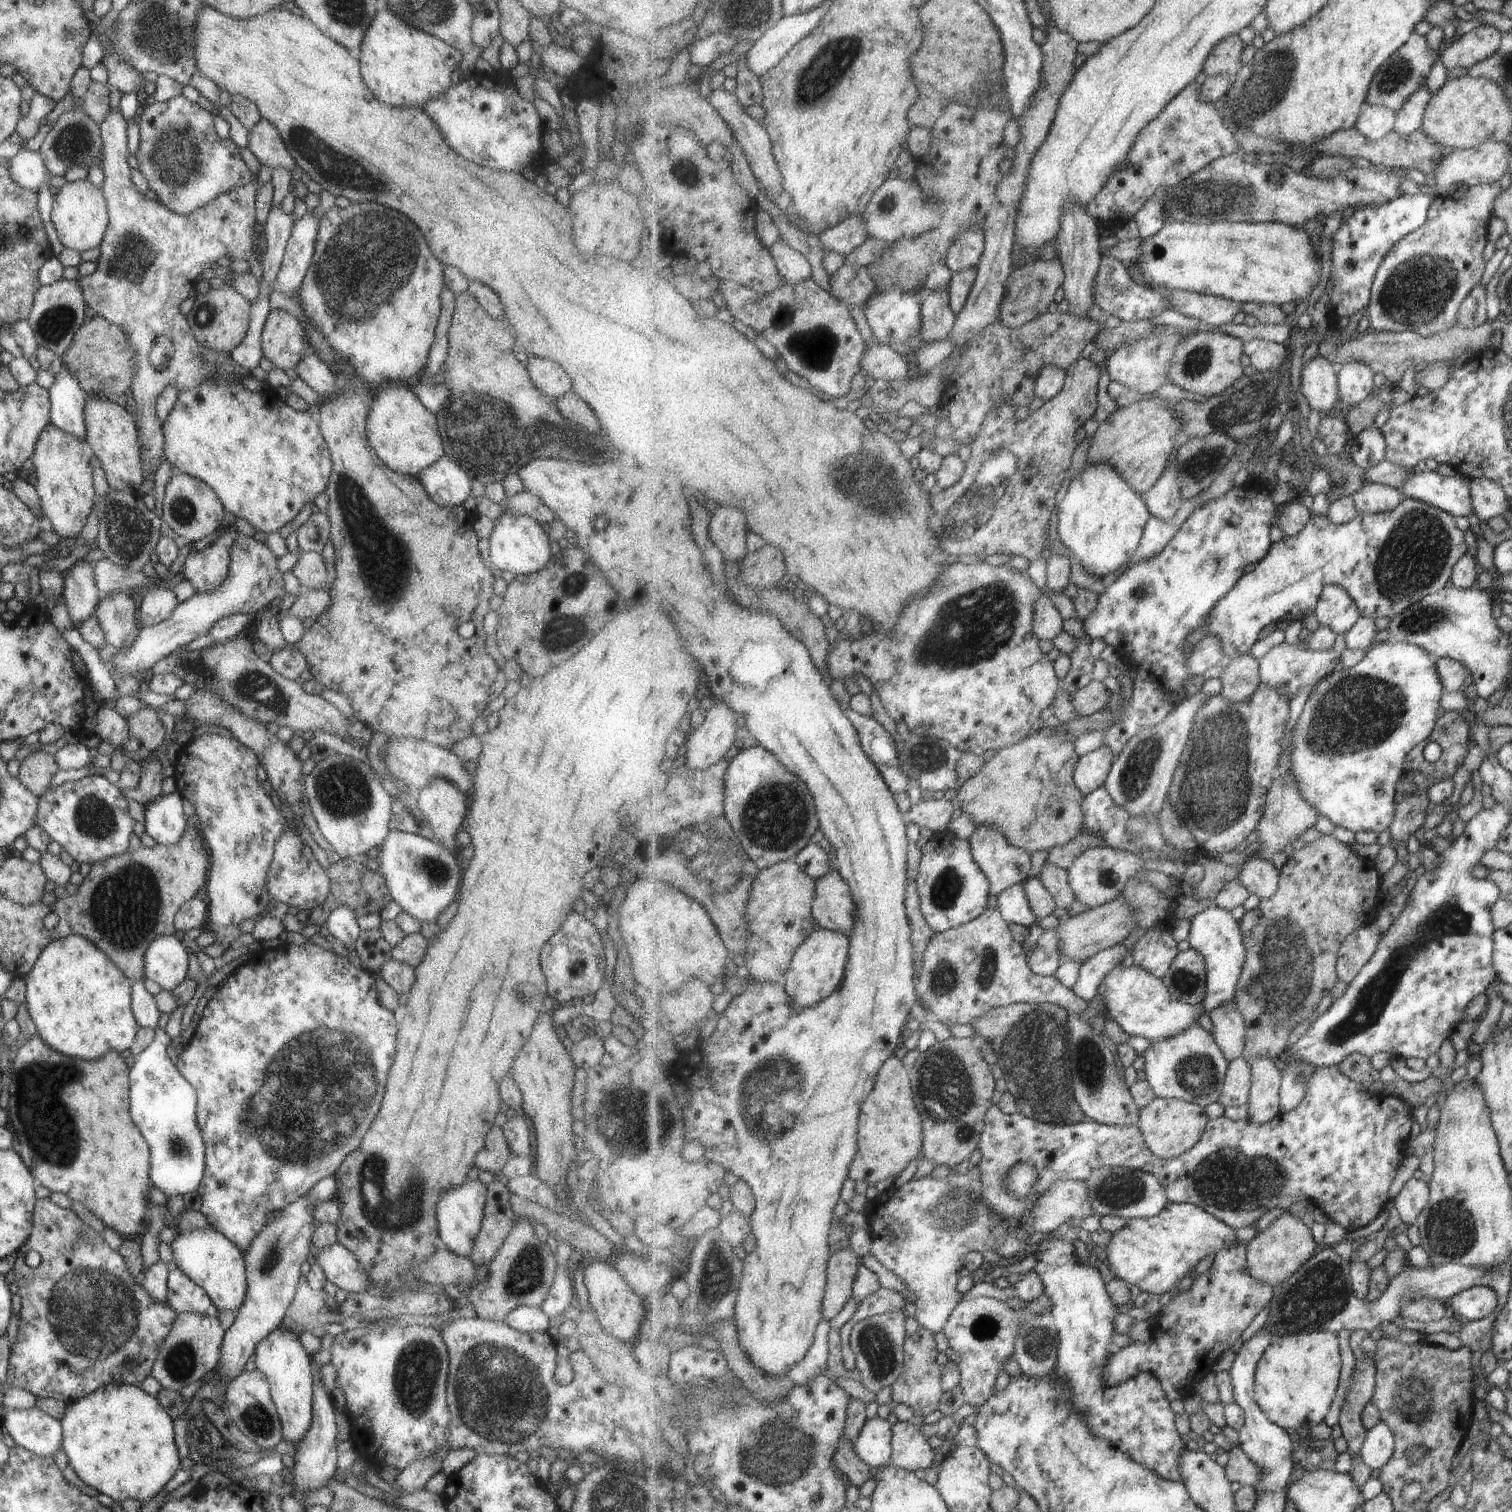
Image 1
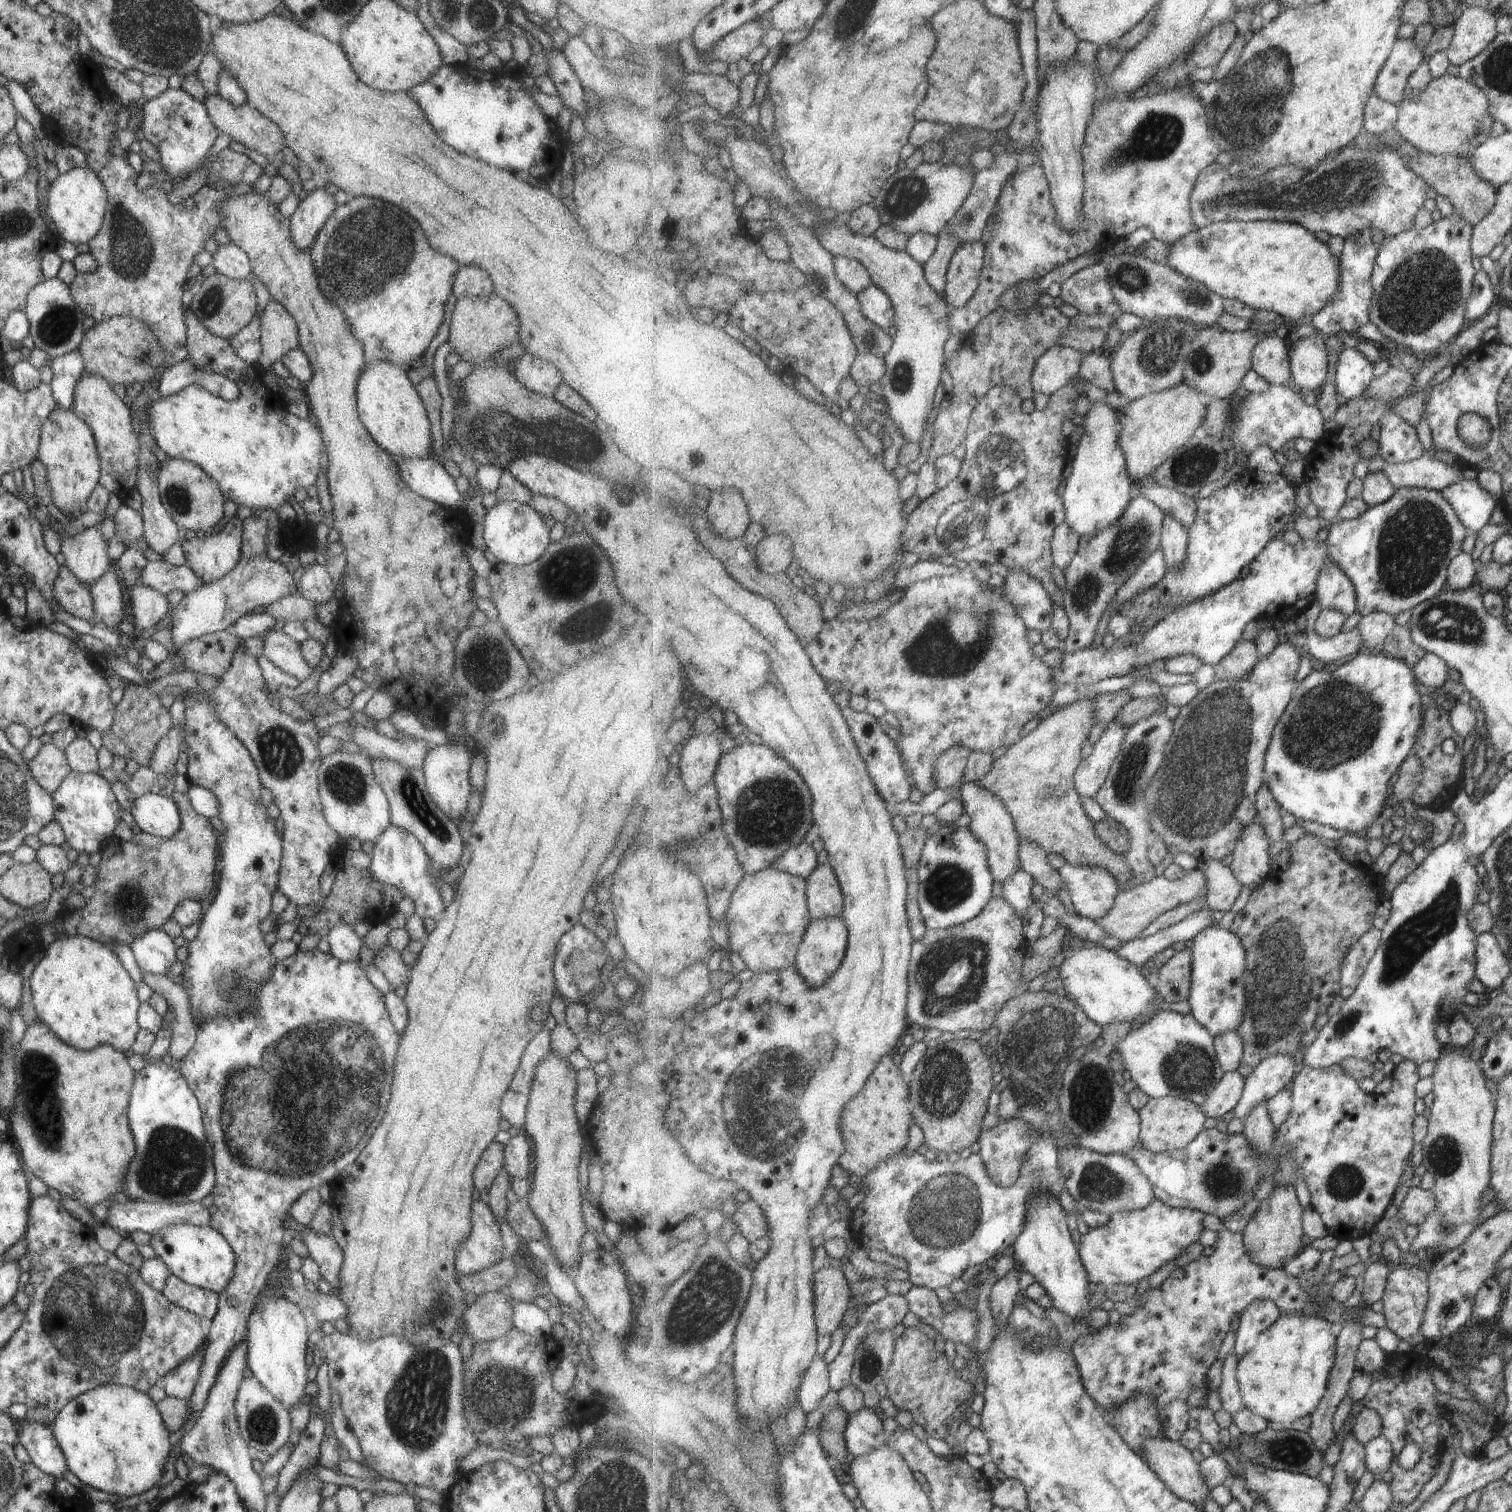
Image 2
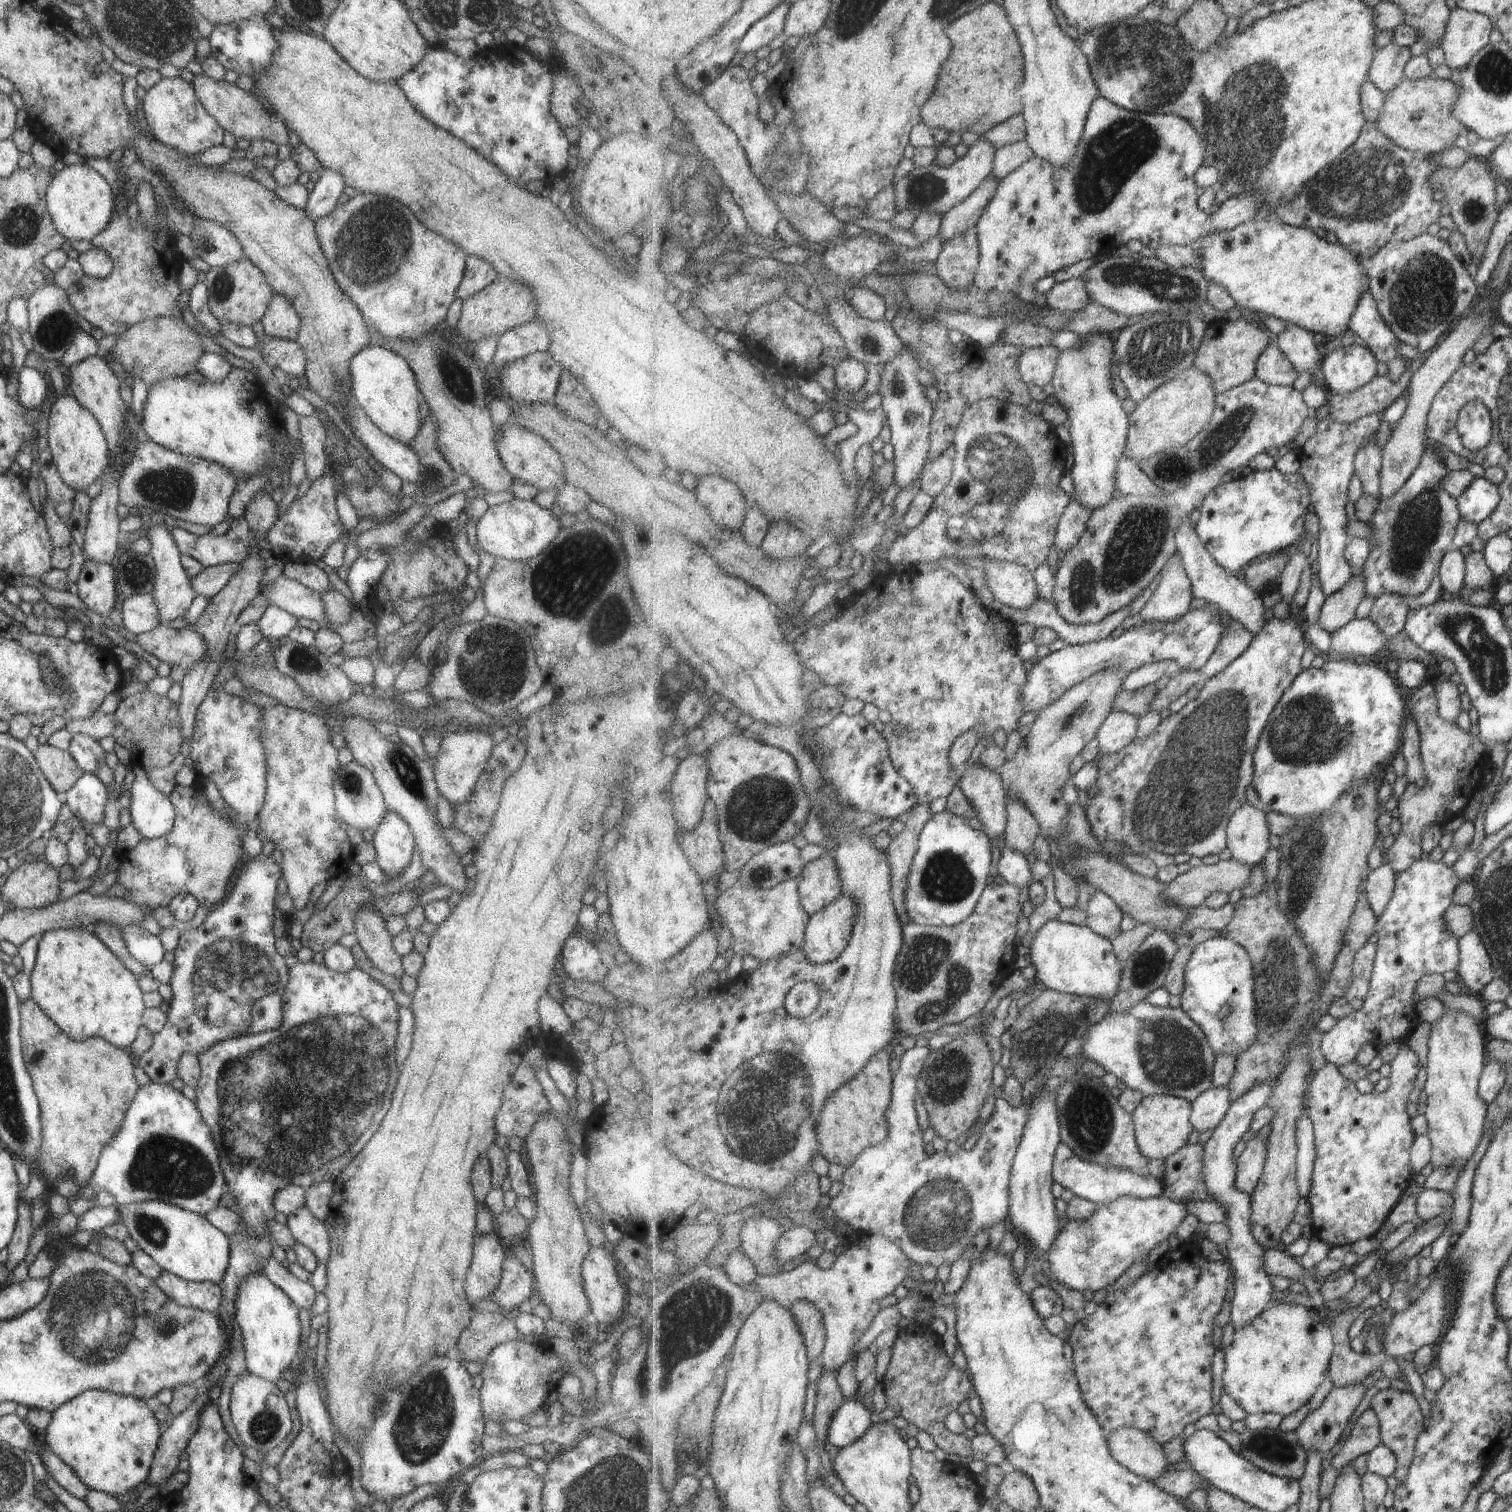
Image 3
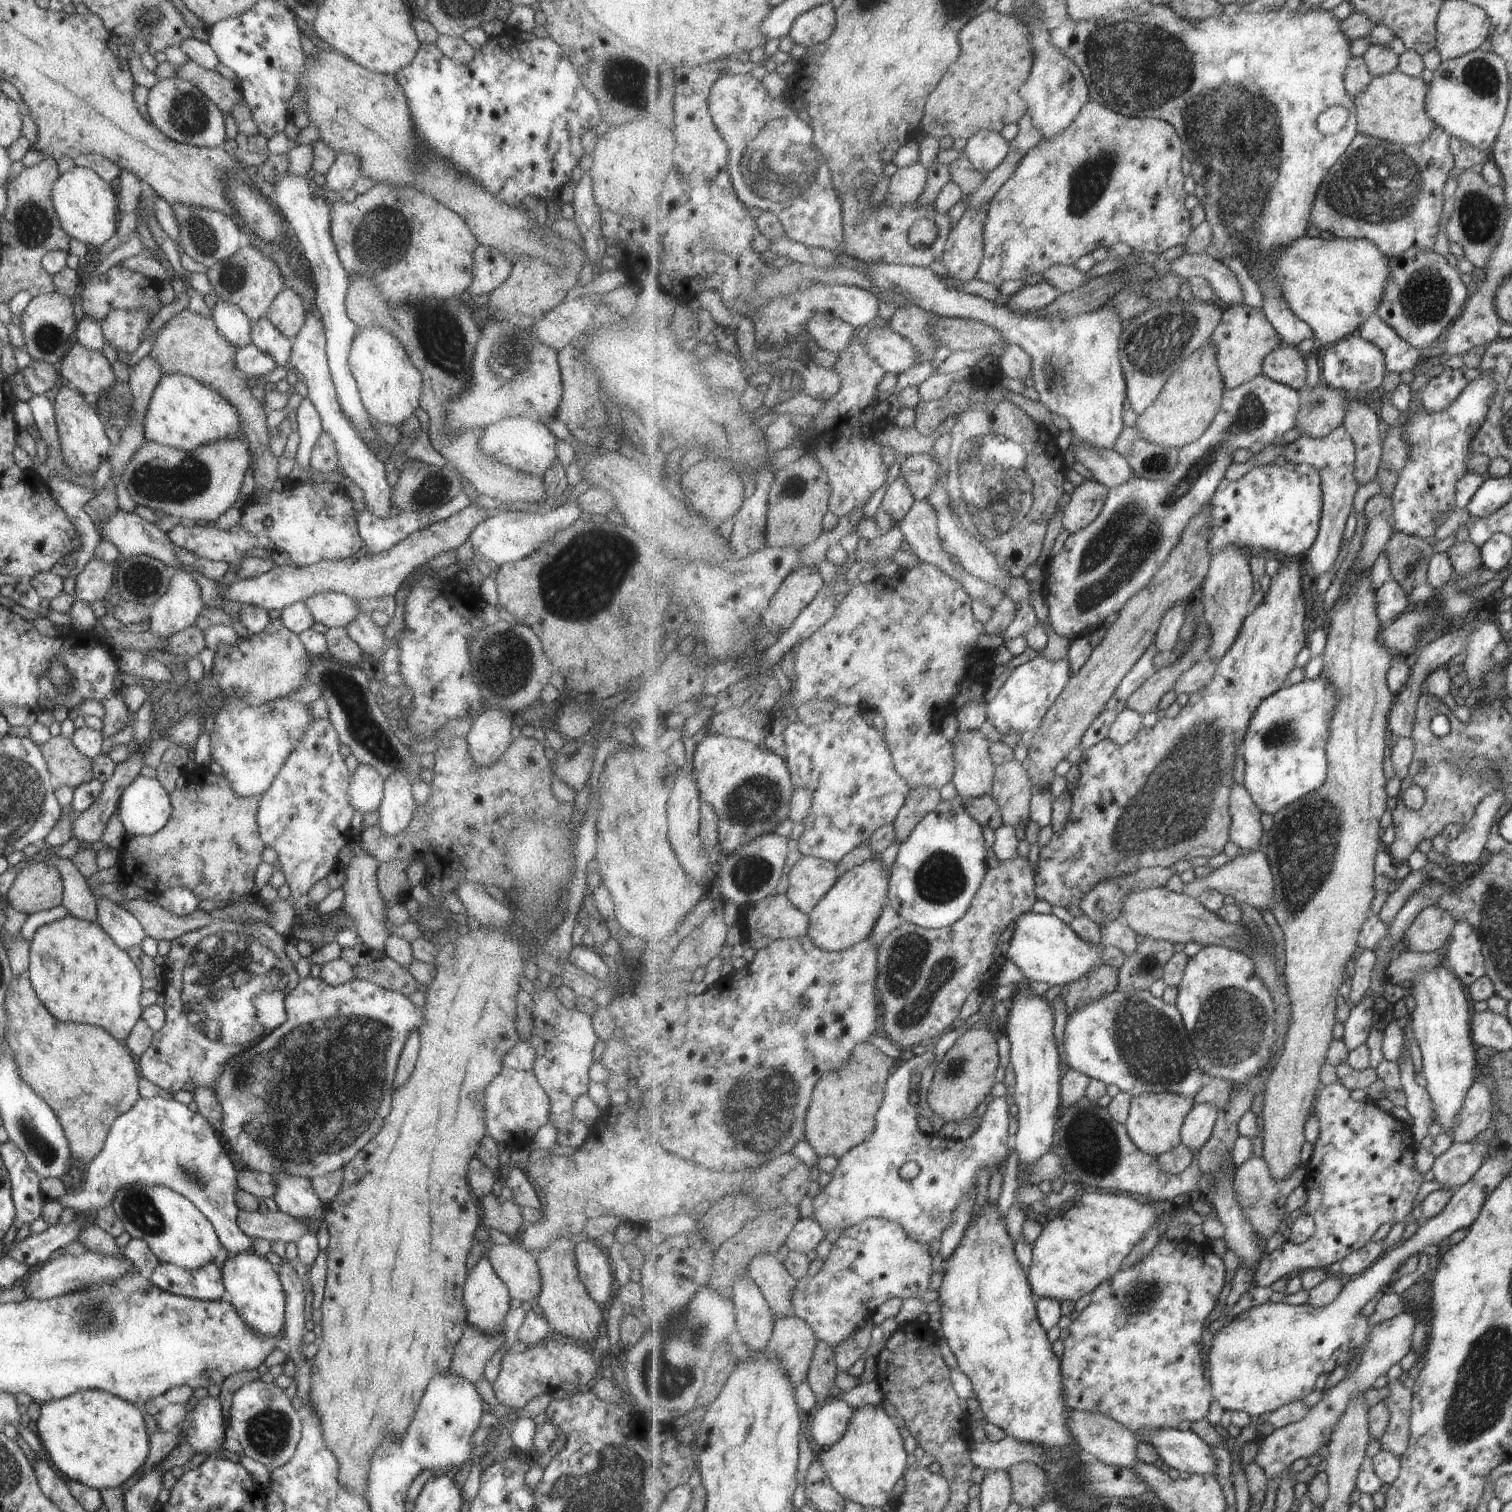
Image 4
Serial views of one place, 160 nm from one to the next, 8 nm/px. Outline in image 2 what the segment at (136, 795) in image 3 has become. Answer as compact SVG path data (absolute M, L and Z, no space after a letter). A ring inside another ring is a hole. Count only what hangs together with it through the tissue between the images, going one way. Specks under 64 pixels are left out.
M157 792L135 797L128 811L140 830L154 837L173 836L180 825L181 814L175 801Z

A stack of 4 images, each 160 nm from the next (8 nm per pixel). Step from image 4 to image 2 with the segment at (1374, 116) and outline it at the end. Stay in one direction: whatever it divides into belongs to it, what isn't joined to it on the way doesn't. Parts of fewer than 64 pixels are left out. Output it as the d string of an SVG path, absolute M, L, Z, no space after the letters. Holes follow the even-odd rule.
M1446 72L1434 77L1420 95L1403 99L1398 109L1395 133L1419 151L1431 155L1471 156L1475 148L1487 140L1493 121L1489 114L1489 100L1482 90L1471 81Z

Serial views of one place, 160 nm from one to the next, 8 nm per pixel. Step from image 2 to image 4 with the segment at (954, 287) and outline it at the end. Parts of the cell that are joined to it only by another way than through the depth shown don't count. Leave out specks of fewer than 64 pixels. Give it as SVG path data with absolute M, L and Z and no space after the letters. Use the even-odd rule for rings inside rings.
M990 204L971 208L960 216L943 252L942 265L961 282L978 278L985 254L985 231Z

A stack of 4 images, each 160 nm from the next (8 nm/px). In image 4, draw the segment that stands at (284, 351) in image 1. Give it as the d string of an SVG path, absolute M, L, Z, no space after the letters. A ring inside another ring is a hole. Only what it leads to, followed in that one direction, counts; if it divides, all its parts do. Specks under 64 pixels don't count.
M284 288L271 300L265 318L284 338L293 340L302 328L306 314L301 298Z

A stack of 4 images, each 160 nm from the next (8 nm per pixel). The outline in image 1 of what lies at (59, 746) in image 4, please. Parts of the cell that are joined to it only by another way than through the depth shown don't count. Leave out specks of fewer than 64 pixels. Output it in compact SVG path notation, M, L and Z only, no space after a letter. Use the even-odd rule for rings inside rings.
M34 751L26 756L19 766L18 774L15 778L39 797L51 782L55 772L59 770L52 754L43 751Z

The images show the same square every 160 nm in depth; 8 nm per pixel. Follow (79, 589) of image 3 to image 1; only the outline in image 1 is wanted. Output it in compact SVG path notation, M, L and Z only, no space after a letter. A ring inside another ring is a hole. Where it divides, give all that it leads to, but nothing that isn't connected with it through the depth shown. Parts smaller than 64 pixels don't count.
M111 591L100 596L93 614L99 620L104 639L111 646L130 646L138 636L140 623L135 618L136 607L132 596Z

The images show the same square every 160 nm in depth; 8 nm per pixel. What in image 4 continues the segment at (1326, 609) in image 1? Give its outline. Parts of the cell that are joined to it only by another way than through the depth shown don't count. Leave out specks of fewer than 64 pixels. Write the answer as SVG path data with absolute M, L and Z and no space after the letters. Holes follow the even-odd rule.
M1341 426L1325 438L1311 438L1311 436L1301 435L1296 441L1285 447L1282 456L1287 456L1289 463L1307 464L1314 467L1322 478L1323 507L1318 540L1305 556L1314 568L1316 575L1321 576L1333 568L1341 550L1339 546L1341 546L1341 538L1343 538L1347 520L1354 512L1355 492L1360 487L1355 477L1355 442L1353 442L1351 434L1345 430L1345 426Z

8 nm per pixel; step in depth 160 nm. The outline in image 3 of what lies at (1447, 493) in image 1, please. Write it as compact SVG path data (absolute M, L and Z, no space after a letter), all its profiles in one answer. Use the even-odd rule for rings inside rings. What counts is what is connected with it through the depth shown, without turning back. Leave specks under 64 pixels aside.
M1475 477L1455 500L1463 520L1477 525L1492 514L1499 499L1498 485L1485 477Z

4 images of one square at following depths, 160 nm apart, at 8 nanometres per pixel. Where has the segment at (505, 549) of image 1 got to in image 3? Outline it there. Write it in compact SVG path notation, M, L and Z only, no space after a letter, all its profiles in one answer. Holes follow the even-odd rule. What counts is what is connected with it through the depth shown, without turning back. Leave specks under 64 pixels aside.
M513 499L488 508L483 517L477 520L476 539L478 546L496 559L517 562L538 556L559 530L559 520L549 509L541 508L532 500Z

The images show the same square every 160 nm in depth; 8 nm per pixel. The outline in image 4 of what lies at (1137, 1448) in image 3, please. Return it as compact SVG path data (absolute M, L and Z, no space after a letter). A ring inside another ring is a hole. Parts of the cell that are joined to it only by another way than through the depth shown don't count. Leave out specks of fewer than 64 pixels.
M1069 1410L1069 1432L1075 1438L1075 1442L1091 1459L1099 1459L1107 1465L1119 1466L1121 1468L1133 1468L1139 1464L1137 1460L1137 1448L1141 1444L1139 1438L1129 1428L1113 1420L1109 1416L1099 1412L1081 1412L1079 1410Z

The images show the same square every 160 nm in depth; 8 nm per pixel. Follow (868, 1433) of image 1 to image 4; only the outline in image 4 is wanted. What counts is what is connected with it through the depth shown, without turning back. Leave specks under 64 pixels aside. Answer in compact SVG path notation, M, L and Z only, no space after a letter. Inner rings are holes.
M845 1400L820 1406L812 1417L812 1437L821 1446L833 1447L849 1430L855 1408Z

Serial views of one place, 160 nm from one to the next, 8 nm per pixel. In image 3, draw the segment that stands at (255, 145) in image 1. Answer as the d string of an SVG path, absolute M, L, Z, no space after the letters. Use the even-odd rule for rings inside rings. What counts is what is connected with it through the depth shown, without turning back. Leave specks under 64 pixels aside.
M202 73L194 76L191 84L195 97L199 100L205 112L219 124L223 131L229 132L236 139L244 138L243 140L246 144L251 142L252 139L262 139L275 145L287 145L288 130L283 126L283 123L273 113L268 112L256 100L257 98L253 98L249 93L238 88L235 83L215 82L215 80Z

